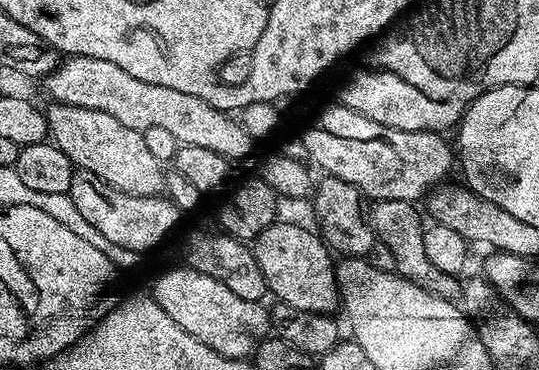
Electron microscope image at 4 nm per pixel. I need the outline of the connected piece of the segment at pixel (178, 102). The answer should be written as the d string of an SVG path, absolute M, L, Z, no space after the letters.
M68 57L61 60L53 73L43 78L42 85L57 105L90 107L90 111L106 111L106 115L114 115L118 123L131 129L143 131L150 127L162 127L163 130L170 131L177 146L206 147L206 151L214 151L233 163L239 163L254 148L252 136L243 129L235 116L227 117L229 114L225 110L210 107L206 99L198 99L198 95L194 95L187 88L181 87L178 91L173 91L171 87L162 87L158 83L142 83L142 79L134 79L130 71L122 71L122 67L115 63L106 63L106 59Z

